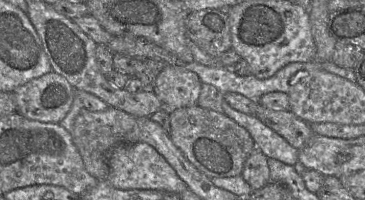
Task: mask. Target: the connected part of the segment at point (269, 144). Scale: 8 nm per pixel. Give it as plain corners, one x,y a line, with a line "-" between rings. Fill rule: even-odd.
225,101
222,103
222,108
228,117
248,130
255,142
256,149
267,158
276,159
292,166
297,163
299,150
292,147
282,136
267,127
259,119
233,109

